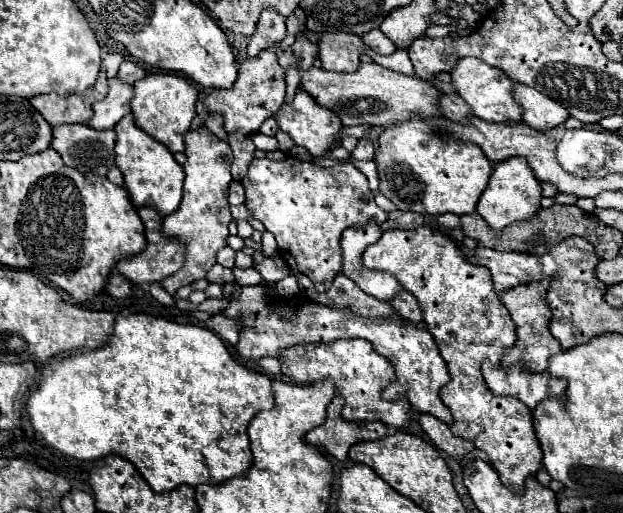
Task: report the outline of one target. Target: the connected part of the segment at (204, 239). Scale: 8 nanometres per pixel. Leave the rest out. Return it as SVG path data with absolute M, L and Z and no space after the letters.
M208 128L190 130L186 138L186 162L184 162L184 198L180 208L170 214L170 218L164 218L162 234L166 238L176 238L184 244L186 262L184 266L158 282L168 294L175 295L180 286L194 284L196 280L204 278L206 272L216 264L216 252L226 246L228 238L228 224L232 222L230 216L230 204L228 204L228 186L232 182L230 176L230 162L232 162L232 150L228 142L218 140Z

